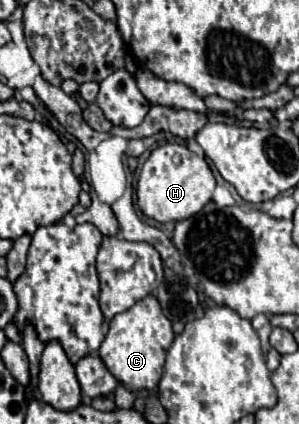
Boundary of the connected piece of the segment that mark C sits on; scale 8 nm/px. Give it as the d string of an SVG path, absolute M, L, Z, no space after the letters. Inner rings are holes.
M153 295L143 297L125 313L117 313L109 323L109 333L99 347L99 357L105 361L111 375L131 391L155 389L163 375L165 355L175 339L171 321L163 315L159 301Z

